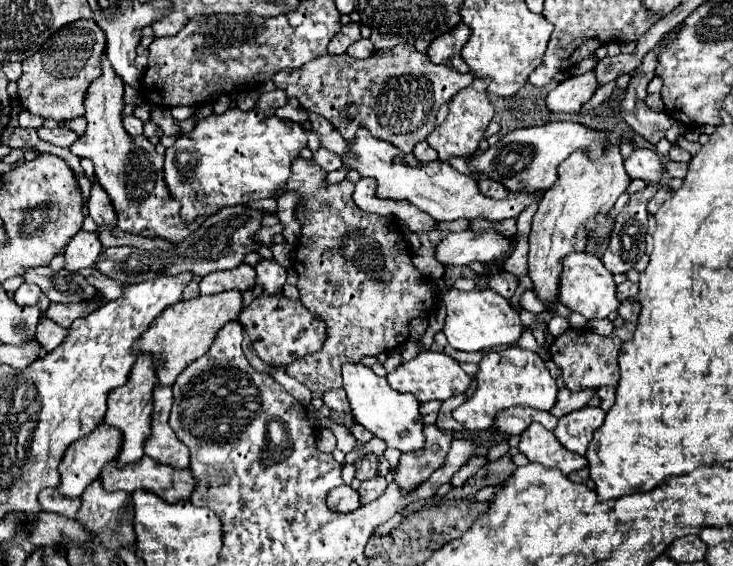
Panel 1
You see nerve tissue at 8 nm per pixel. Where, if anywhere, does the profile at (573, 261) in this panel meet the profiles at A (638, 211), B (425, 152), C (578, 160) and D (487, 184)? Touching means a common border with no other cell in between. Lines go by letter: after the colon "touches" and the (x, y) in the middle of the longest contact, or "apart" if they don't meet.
A: touches (605, 267)
B: apart
C: touches (562, 270)
D: apart

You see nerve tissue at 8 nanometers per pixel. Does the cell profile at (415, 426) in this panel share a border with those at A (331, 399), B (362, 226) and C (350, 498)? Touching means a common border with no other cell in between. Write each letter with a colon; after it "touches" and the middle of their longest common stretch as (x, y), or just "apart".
A: touches (348, 400)
B: touches (341, 371)
C: apart

